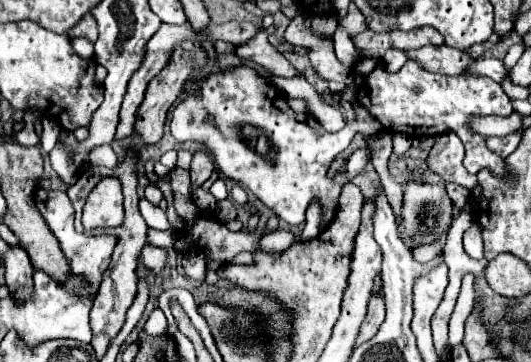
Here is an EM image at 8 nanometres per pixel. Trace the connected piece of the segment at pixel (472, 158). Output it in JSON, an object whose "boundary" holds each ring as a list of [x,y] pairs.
{"boundary":[[[362,59],[354,67],[354,83],[360,93],[358,103],[362,103],[362,107],[366,107],[386,129],[392,129],[392,133],[404,133],[408,137],[434,137],[452,131],[460,137],[460,141],[466,147],[464,167],[468,169],[468,173],[488,169],[498,179],[510,177],[504,157],[494,155],[486,147],[486,139],[470,129],[470,121],[474,115],[512,115],[512,103],[506,97],[500,83],[494,83],[486,77],[446,77],[430,73],[414,61],[408,61],[398,73],[388,73],[382,67],[382,61],[376,59]]]}

